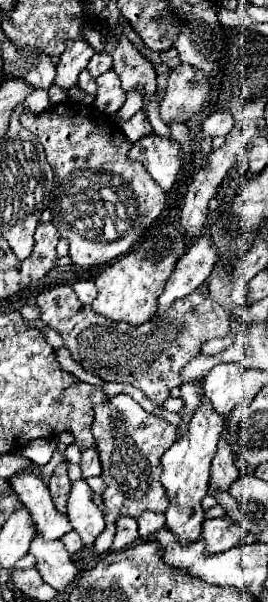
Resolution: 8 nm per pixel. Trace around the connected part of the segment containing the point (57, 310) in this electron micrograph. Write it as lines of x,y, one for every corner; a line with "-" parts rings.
62,285
38,295
36,305
42,311
42,321
56,329
64,339
64,347
72,353
88,373
102,381
128,383
140,389
150,401
162,405
172,387
182,385
182,367
200,353
204,341
224,337
228,333
228,313
200,289
178,299
162,319
150,319
140,327
120,321
100,319
92,307
80,307
72,287

